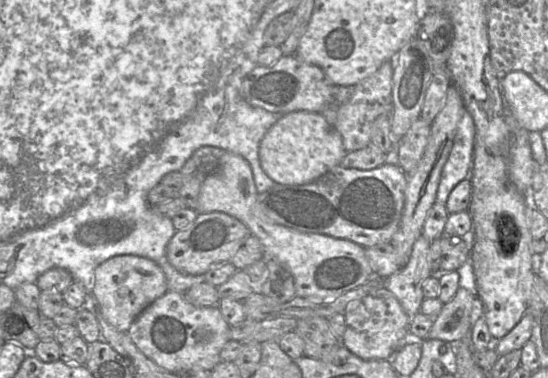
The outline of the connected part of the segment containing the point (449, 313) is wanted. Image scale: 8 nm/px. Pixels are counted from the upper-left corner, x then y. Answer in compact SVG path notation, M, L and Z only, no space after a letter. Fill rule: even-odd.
M460 287L434 318L427 338L445 342L462 339L472 328L471 312L476 293Z

